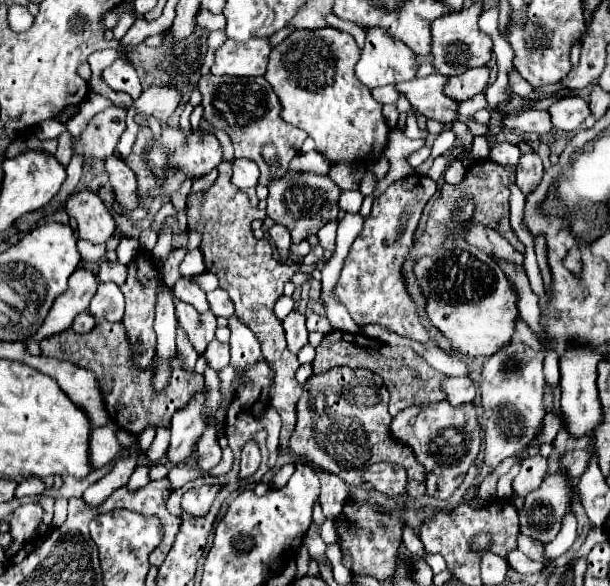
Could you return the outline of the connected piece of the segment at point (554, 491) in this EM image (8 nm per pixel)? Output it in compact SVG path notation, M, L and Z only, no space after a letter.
M558 470L554 476L544 478L538 490L526 494L520 532L548 544L556 538L566 510L570 510L570 488L566 474Z

